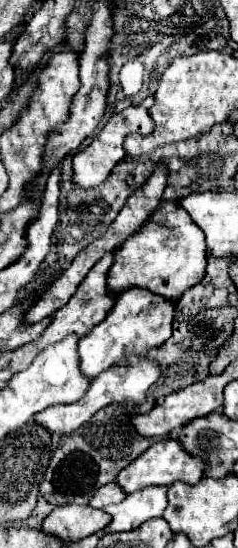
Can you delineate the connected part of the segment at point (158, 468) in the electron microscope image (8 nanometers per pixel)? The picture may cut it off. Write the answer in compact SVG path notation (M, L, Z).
M163 439L163 441L157 441L153 447L149 447L149 451L145 451L145 455L141 455L141 459L135 459L129 467L125 467L121 471L121 475L117 477L117 483L121 483L121 489L123 493L135 493L143 487L149 487L149 485L173 485L175 481L181 481L181 483L187 483L187 485L195 485L203 475L203 461L201 459L195 459L195 457L189 457L183 447L179 445L179 441L175 439Z

